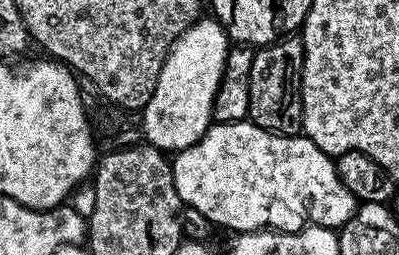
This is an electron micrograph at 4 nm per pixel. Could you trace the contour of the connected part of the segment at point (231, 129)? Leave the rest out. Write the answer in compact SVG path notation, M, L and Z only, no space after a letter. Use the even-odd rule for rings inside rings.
M250 120L242 122L215 122L204 132L201 140L197 140L197 144L180 150L174 155L171 162L171 171L173 172L173 184L177 188L177 196L184 207L192 206L201 217L208 218L213 225L224 226L227 230L235 230L234 233L236 235L251 234L254 230L265 230L268 228L284 232L303 230L307 226L342 228L355 215L357 209L357 199L353 196L353 192L349 192L349 188L345 188L345 184L341 184L341 180L337 176L332 155L326 154L321 148L317 148L317 144L313 144L313 140L309 140L305 136L290 138L284 134L270 134L261 128L257 128Z

